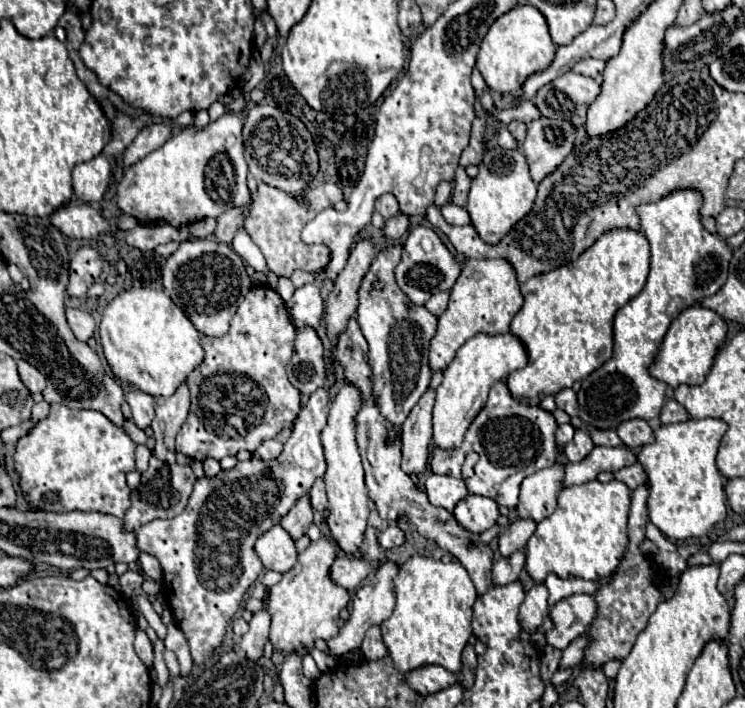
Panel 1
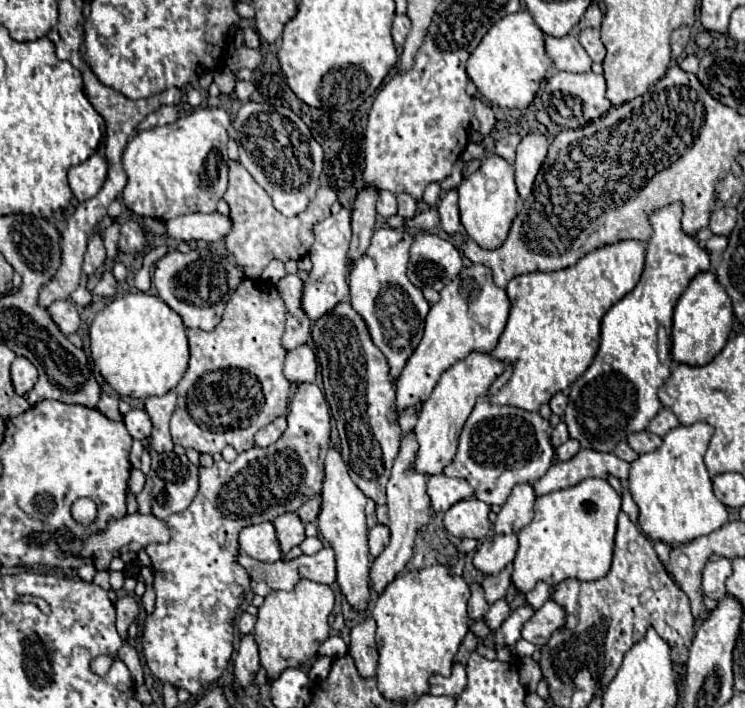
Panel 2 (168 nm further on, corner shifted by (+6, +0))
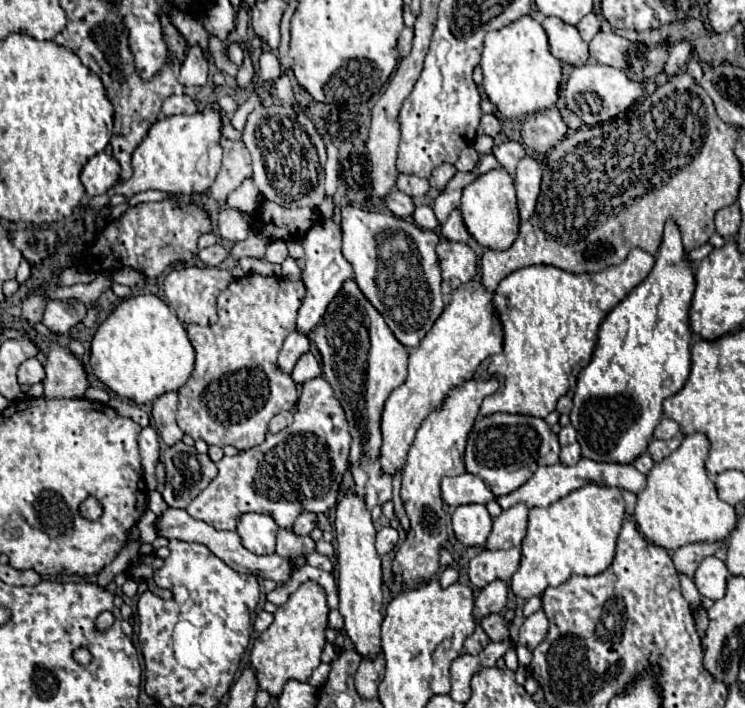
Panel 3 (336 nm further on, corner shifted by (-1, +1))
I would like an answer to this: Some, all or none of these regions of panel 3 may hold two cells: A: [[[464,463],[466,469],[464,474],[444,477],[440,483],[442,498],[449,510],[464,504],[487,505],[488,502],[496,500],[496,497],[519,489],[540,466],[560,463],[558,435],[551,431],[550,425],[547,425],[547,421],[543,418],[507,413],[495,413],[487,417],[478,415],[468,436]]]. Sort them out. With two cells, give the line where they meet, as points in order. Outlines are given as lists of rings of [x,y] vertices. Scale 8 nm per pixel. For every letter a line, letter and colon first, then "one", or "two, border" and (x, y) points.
A: two, border (466, 472), (476, 475), (495, 497)

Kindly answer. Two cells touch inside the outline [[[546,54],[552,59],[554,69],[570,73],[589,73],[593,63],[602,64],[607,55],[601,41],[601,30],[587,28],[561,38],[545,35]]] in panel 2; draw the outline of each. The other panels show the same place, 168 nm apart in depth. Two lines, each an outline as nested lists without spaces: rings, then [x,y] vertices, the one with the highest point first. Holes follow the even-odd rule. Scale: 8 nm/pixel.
[[[587,28],[576,31],[576,34],[579,43],[583,44],[584,50],[592,58],[592,62],[602,64],[607,50],[601,41],[601,30]]]
[[[576,32],[561,38],[545,35],[546,54],[552,59],[554,69],[570,73],[589,73],[592,58],[579,43]]]

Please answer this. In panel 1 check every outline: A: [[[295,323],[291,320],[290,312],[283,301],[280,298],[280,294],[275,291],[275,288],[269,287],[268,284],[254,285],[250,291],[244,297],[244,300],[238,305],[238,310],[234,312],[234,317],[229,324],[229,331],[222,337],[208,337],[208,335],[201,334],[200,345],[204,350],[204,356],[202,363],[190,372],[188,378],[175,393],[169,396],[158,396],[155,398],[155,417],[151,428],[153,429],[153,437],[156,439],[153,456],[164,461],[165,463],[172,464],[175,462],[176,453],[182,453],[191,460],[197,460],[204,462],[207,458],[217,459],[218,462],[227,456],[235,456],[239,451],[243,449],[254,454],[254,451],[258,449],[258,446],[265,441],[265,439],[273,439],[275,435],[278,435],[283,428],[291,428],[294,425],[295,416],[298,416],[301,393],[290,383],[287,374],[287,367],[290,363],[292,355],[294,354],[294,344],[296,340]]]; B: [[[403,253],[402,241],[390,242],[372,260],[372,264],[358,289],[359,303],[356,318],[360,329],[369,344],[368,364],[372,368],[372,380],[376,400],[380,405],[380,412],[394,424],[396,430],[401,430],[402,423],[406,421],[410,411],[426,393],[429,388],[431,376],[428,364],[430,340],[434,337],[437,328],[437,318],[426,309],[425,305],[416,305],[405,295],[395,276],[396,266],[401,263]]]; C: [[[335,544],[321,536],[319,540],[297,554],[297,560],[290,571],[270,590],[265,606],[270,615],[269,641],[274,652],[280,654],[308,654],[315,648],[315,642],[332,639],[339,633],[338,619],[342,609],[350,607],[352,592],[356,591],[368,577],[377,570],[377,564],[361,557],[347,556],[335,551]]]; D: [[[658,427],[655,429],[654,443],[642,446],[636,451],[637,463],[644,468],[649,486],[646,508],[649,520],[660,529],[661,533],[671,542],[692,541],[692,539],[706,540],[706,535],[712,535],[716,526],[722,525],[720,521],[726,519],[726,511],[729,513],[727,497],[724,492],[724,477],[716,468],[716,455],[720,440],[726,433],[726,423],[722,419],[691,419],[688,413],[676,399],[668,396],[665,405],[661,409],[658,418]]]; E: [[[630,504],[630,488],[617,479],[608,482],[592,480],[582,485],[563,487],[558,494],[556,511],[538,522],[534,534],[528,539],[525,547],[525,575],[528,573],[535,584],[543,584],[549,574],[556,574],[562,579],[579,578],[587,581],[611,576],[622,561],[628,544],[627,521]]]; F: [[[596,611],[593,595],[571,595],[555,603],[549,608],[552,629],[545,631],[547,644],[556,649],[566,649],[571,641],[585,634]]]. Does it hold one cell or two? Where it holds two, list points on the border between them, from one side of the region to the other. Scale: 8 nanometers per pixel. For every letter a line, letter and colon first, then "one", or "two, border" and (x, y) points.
A: two, border (185, 382), (188, 387), (190, 404), (188, 414), (174, 438), (174, 447), (177, 452)
B: one
C: two, border (337, 556), (329, 566), (329, 577), (351, 593)
D: two, border (690, 419), (674, 422), (658, 425)
E: one
F: one

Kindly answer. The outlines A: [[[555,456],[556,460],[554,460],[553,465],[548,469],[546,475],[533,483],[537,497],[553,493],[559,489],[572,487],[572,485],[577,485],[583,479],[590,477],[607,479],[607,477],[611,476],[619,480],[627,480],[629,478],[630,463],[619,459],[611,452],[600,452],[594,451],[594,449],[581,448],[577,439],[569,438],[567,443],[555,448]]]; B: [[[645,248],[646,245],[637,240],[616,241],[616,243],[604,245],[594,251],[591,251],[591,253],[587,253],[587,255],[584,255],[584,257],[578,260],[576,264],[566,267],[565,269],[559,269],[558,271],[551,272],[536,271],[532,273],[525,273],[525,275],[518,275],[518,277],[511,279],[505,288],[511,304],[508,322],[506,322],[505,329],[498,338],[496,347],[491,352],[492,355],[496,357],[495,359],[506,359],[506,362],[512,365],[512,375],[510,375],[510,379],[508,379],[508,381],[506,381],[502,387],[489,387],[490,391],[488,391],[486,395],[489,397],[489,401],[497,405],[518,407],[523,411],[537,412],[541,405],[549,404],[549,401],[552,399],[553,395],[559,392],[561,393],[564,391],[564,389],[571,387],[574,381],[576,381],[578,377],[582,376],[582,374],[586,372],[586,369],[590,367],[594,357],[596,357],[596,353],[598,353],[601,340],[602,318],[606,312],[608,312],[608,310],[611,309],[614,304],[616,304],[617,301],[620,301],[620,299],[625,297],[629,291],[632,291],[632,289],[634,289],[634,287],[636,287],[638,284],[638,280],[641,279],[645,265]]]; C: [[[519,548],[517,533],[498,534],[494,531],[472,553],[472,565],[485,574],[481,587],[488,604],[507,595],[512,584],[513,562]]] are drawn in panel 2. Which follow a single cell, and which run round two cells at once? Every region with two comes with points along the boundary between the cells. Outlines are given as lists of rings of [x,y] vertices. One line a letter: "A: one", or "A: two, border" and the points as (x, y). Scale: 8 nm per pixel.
A: two, border (581, 448), (567, 460), (556, 459)
B: one
C: two, border (512, 564), (506, 564), (495, 574), (485, 574)

